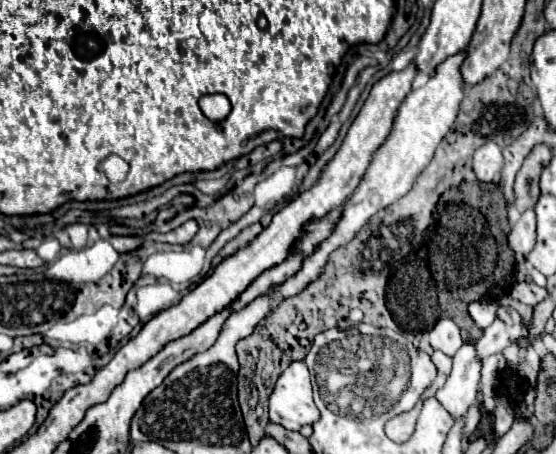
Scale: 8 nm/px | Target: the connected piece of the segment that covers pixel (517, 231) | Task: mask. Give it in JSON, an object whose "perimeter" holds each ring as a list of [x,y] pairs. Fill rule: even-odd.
{"perimeter":[[[528,210],[512,226],[512,232],[508,234],[508,246],[514,250],[516,260],[524,260],[532,252],[534,242],[536,242],[536,214],[534,210]]]}

